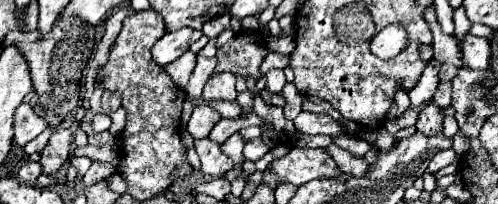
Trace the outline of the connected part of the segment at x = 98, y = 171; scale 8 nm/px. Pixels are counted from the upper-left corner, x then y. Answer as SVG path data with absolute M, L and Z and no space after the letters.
M93 162L89 170L83 176L82 180L85 187L88 187L105 178L108 178L114 172L114 167L109 163Z

